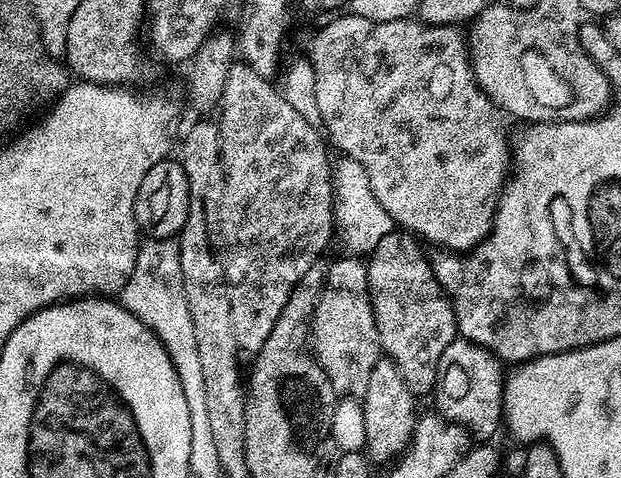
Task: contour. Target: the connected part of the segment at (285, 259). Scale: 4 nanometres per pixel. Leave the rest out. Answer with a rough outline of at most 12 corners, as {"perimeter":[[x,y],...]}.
{"perimeter":[[250,67],[219,108],[231,326],[267,341],[335,239],[318,128]]}

